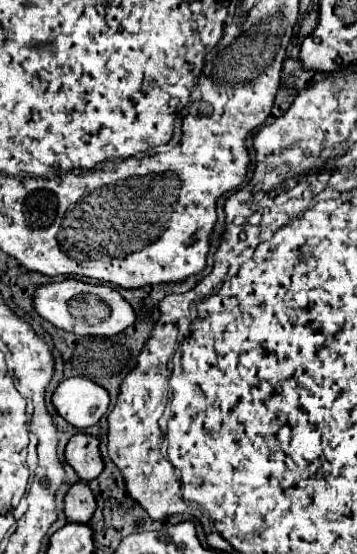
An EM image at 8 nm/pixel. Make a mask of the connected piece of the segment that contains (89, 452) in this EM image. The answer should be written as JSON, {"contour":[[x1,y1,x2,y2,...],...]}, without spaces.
{"contour":[[75,434,65,448,65,458,85,482,95,480,103,472,103,458,95,436]]}

